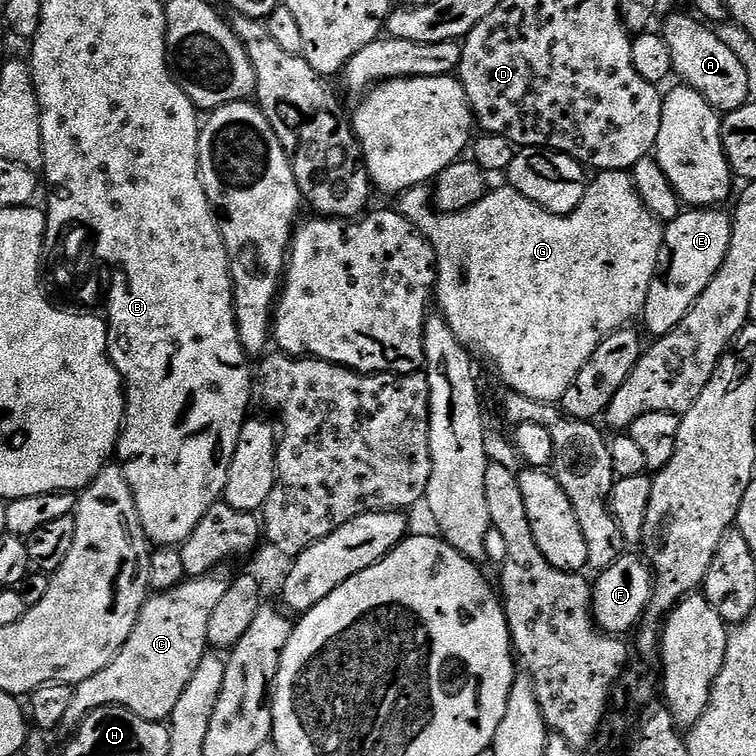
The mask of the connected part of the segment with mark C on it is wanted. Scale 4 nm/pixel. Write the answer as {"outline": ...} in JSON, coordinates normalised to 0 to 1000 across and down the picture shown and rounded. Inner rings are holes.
{"outline":[[[287,754],[272,762],[245,766],[242,772],[197,787],[183,812],[183,823],[161,860],[124,897],[114,897],[95,911],[97,927],[82,963],[94,971],[124,939],[157,934],[171,937],[194,952],[221,954],[228,946],[246,902],[257,897],[257,886],[276,861],[278,812],[294,796],[304,762]]]}

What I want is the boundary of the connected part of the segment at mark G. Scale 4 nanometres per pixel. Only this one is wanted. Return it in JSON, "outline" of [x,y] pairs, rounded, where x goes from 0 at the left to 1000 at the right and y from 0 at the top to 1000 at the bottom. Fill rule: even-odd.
{"outline":[[[772,221],[772,229],[779,243],[778,250],[770,267],[751,286],[724,280],[721,275],[701,267],[701,262],[685,257],[675,246],[665,246],[667,249],[659,250],[657,254],[656,250],[647,253],[646,258],[615,280],[571,278],[566,286],[566,302],[563,300],[563,311],[577,337],[574,392],[579,402],[582,397],[582,410],[601,442],[612,452],[615,460],[647,471],[656,480],[663,500],[677,512],[673,515],[681,522],[724,534],[735,534],[746,525],[749,516],[754,516],[754,505],[765,500],[765,489],[775,484],[780,468],[791,463],[791,458],[806,442],[835,430],[836,422],[840,418],[843,422],[851,414],[854,389],[860,389],[860,373],[870,364],[868,348],[873,344],[873,333],[876,344],[876,335],[880,332],[880,298],[869,291],[865,283],[860,283],[831,228],[792,228],[788,221]]]}

